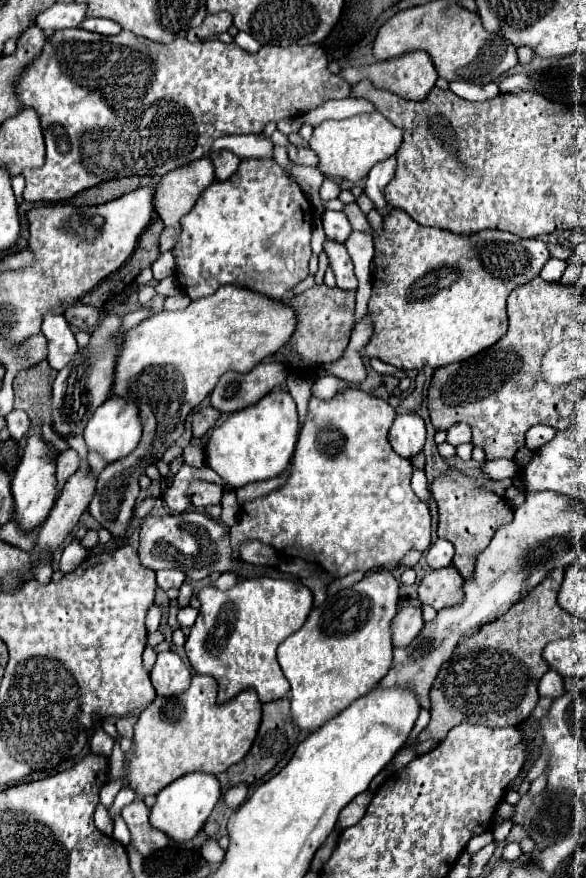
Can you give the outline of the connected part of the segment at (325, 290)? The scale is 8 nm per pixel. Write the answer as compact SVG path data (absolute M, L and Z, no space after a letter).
M314 285L304 293L294 295L286 301L290 309L296 313L296 331L290 341L274 353L274 361L284 361L288 355L298 357L304 369L318 369L324 363L334 363L342 357L348 347L350 331L354 327L354 305L356 305L356 291L342 291L340 287L328 285Z

